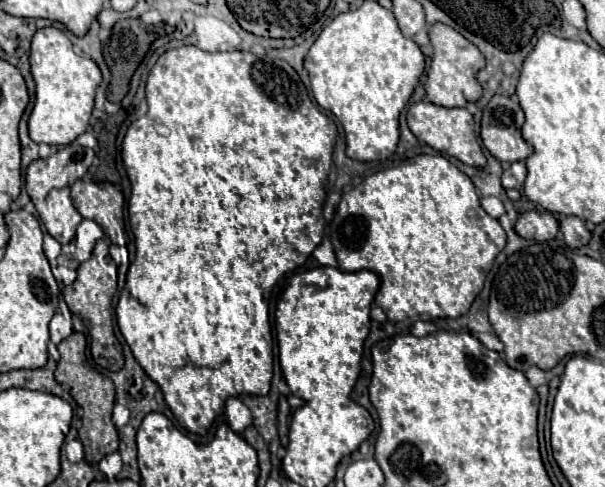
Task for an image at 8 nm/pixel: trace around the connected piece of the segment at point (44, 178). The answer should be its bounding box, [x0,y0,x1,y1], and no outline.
[25,142,95,244]

